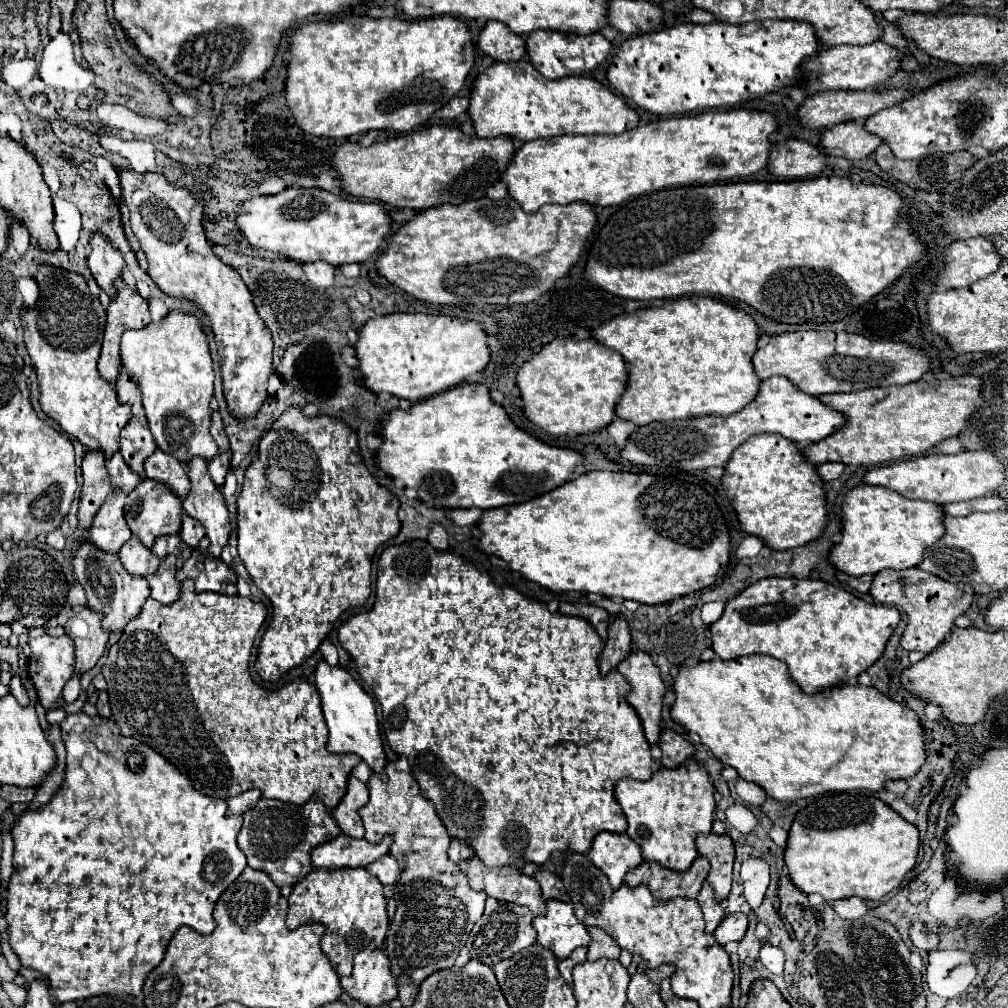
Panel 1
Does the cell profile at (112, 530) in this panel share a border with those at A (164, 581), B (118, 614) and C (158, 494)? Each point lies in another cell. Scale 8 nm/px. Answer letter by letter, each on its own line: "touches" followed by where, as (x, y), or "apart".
A: apart
B: touches (99, 547)
C: touches (124, 517)

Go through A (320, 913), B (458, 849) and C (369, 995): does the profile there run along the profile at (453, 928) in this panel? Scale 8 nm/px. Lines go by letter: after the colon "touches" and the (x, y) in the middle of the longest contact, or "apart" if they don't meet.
A: touches (386, 934)
B: touches (448, 856)
C: touches (389, 962)

